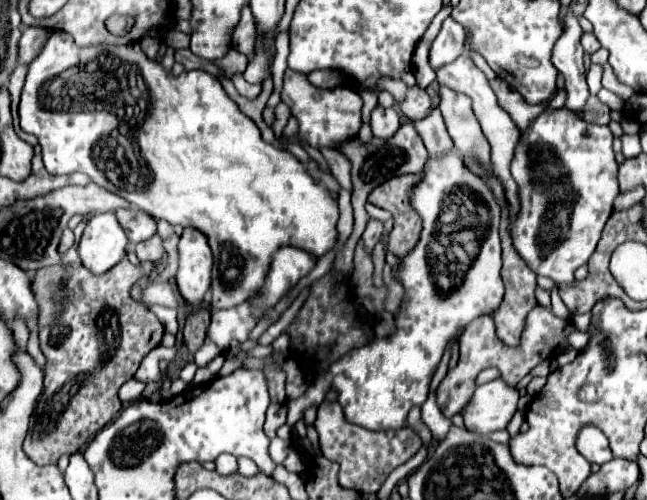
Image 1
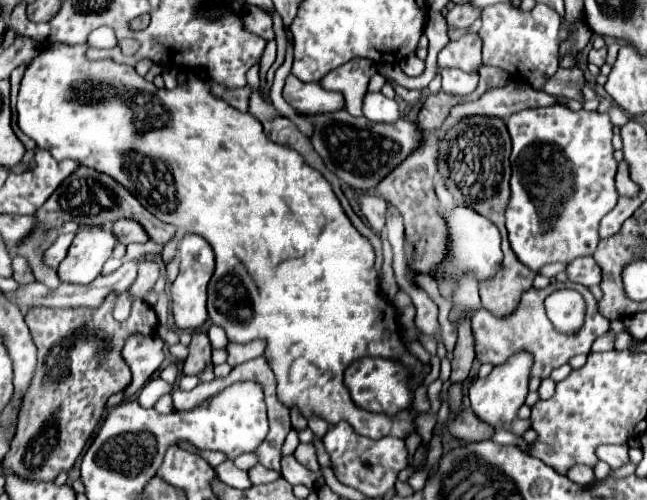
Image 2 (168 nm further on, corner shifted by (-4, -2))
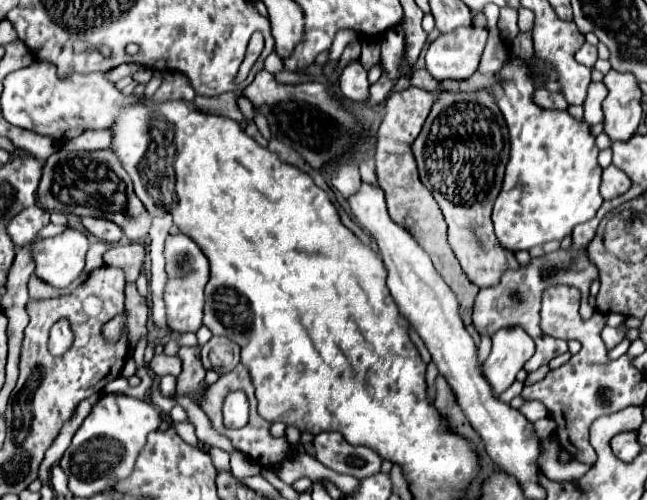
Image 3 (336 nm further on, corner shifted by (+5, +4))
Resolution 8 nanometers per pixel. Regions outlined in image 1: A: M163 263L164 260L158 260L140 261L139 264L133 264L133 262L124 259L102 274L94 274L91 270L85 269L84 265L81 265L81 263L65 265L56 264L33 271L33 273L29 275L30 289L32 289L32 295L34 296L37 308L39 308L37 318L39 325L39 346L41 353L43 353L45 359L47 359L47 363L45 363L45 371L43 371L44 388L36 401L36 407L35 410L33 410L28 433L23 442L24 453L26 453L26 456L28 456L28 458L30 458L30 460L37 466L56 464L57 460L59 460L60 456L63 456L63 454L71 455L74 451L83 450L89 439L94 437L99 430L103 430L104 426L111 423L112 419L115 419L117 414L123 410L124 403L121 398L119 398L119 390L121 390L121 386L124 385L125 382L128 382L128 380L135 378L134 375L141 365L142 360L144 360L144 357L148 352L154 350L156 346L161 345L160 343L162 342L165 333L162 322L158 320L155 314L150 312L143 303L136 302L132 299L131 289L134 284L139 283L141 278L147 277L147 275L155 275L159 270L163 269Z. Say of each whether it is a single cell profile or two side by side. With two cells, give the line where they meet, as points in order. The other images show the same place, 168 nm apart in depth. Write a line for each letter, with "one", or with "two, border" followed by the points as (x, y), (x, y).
A: one

